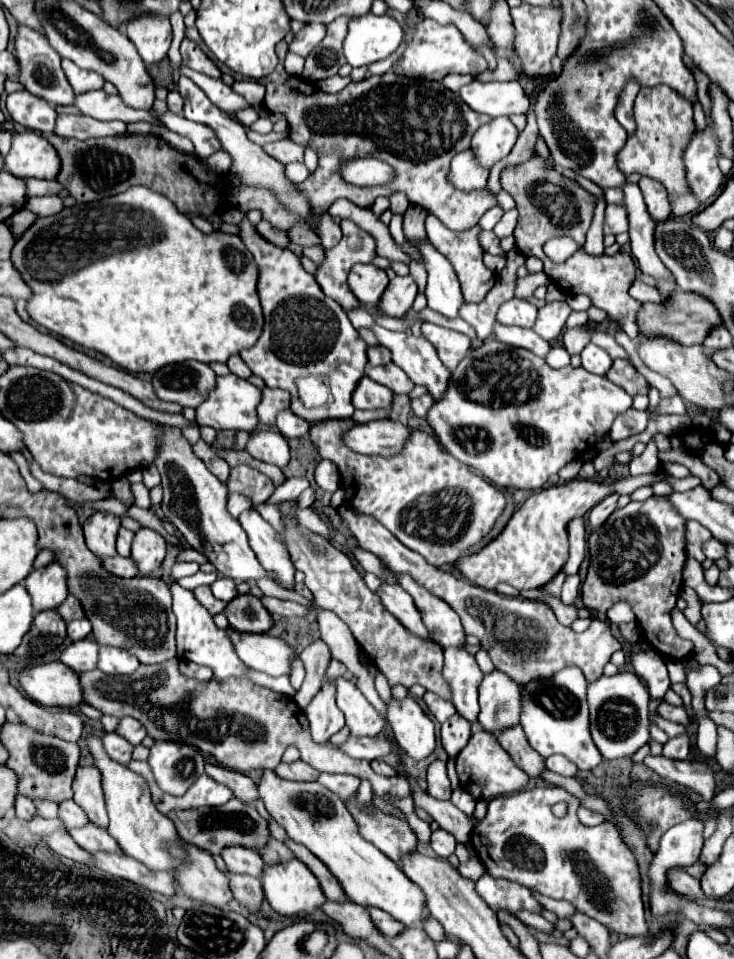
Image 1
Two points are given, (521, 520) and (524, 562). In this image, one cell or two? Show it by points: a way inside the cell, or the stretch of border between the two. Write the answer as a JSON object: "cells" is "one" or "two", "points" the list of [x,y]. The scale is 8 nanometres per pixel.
{"cells":"one","points":[[521,532],[531,556]]}

